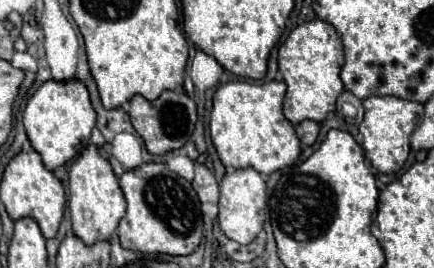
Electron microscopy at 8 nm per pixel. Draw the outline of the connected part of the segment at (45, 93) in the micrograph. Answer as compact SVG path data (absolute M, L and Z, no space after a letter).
M79 79L45 81L29 99L23 111L23 125L33 149L37 149L37 153L43 157L47 169L53 171L55 167L65 165L81 153L95 125L95 109L89 101L87 87Z

